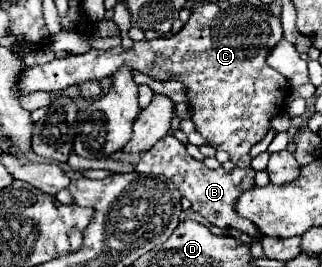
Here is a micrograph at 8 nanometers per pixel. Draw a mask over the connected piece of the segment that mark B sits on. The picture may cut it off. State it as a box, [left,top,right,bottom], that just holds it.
[135,134,261,240]

